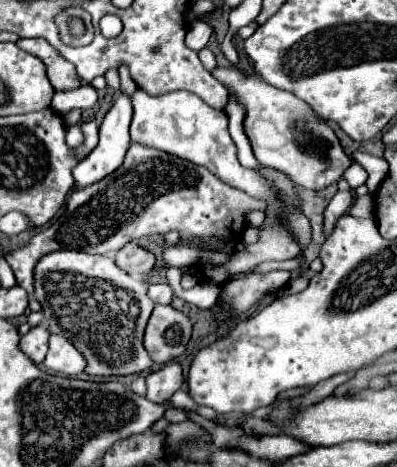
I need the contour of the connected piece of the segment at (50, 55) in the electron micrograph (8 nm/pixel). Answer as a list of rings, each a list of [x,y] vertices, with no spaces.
[[[20,38],[16,42],[16,46],[30,52],[30,54],[36,54],[46,64],[48,78],[56,90],[72,90],[72,88],[80,86],[80,78],[76,74],[74,64],[64,60],[46,40],[42,40],[42,38],[32,38],[32,40]]]

